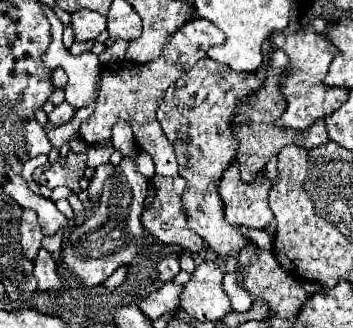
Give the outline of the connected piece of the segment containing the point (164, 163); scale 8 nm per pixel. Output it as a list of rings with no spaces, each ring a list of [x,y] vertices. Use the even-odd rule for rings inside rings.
[[[198,19],[198,21],[184,23],[174,33],[170,43],[164,47],[160,59],[156,59],[152,63],[144,63],[144,65],[128,63],[128,61],[116,61],[116,63],[106,65],[102,69],[98,105],[96,105],[94,113],[86,121],[82,121],[80,137],[88,145],[108,141],[110,135],[112,135],[112,125],[118,119],[126,119],[126,121],[130,121],[130,125],[134,129],[136,143],[154,159],[156,173],[160,173],[160,175],[178,175],[176,153],[174,153],[172,145],[168,143],[166,135],[160,129],[160,123],[156,119],[156,109],[162,103],[166,89],[182,73],[186,73],[194,63],[198,63],[202,57],[206,57],[208,49],[214,47],[214,45],[224,45],[224,33],[214,23]]]

